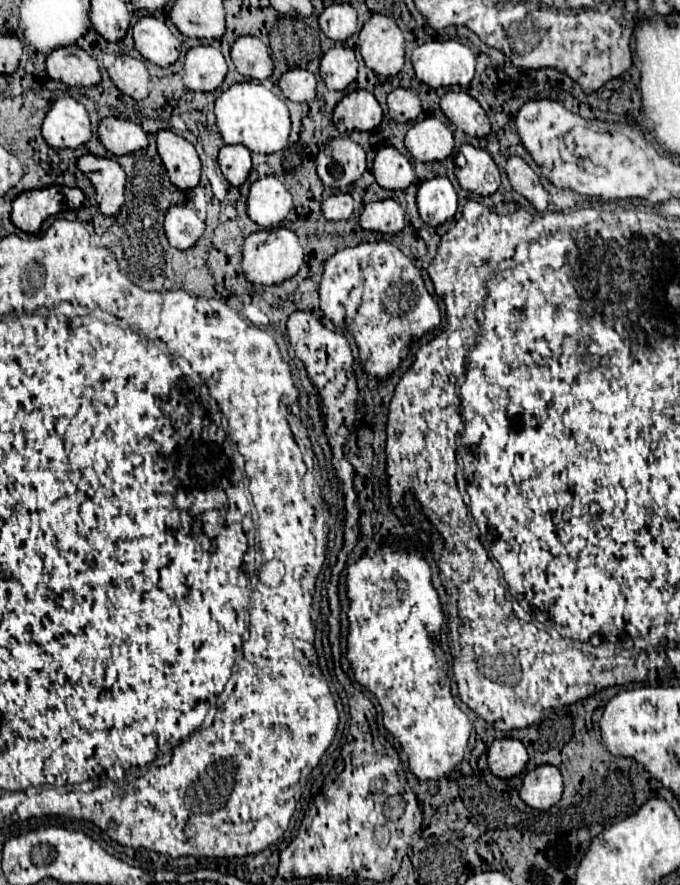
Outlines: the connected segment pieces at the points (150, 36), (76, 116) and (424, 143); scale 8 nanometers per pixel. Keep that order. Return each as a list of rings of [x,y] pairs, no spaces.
[[[143,16],[133,26],[135,48],[141,56],[157,66],[171,66],[181,52],[181,42],[155,16]]]
[[[73,96],[57,98],[45,120],[43,138],[51,148],[79,148],[91,138],[91,124],[83,104]]]
[[[425,118],[409,128],[405,148],[419,162],[445,160],[453,150],[453,132],[439,118]]]

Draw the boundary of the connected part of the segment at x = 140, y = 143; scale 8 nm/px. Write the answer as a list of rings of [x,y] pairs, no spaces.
[[[115,116],[103,118],[99,122],[97,134],[101,144],[115,156],[123,156],[147,146],[147,136],[137,122],[121,120]]]

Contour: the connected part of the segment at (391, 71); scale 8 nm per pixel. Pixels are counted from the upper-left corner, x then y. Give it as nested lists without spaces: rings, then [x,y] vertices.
[[[373,14],[361,28],[359,50],[365,60],[365,66],[379,76],[397,76],[403,68],[403,34],[399,26],[383,14]]]

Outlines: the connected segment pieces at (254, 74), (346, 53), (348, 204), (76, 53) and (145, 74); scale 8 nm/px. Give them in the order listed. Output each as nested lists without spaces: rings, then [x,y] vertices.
[[[241,36],[231,46],[231,60],[239,74],[253,80],[265,80],[273,72],[269,48],[255,36]]]
[[[335,46],[321,58],[319,74],[329,90],[345,90],[357,78],[357,58],[349,46]]]
[[[333,194],[323,200],[321,210],[327,220],[347,220],[353,214],[353,198],[349,194]]]
[[[79,46],[55,48],[45,60],[47,74],[67,86],[95,86],[101,80],[97,62]]]
[[[119,54],[113,62],[113,66],[107,68],[107,74],[125,96],[131,96],[135,100],[147,98],[149,70],[141,60],[131,58],[127,54]]]

